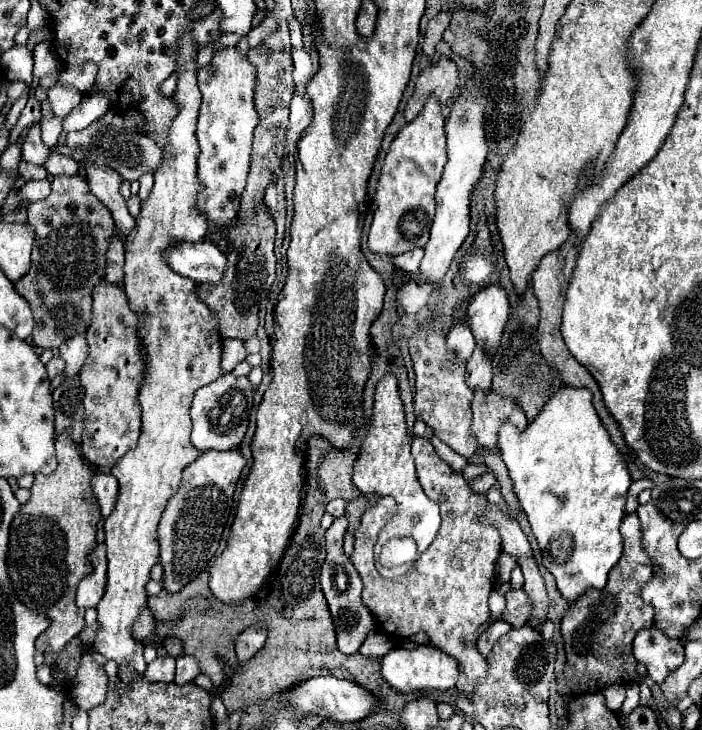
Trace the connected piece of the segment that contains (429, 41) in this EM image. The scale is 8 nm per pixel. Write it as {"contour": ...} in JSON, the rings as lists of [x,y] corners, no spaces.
{"contour":[[[440,11],[426,27],[426,33],[424,33],[424,41],[422,41],[422,51],[426,57],[432,57],[434,55],[434,47],[436,43],[442,39],[442,33],[444,29],[448,27],[450,23],[450,13],[448,11]]]}

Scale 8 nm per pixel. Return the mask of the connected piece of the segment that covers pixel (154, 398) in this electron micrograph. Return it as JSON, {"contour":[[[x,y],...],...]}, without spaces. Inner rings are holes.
{"contour":[[[184,35],[180,41],[180,57],[178,57],[178,87],[174,93],[174,101],[180,107],[180,113],[172,121],[170,135],[168,135],[168,153],[164,153],[162,167],[154,173],[154,189],[146,201],[142,201],[142,213],[136,219],[136,229],[126,237],[126,265],[124,265],[124,291],[130,301],[130,309],[134,313],[144,315],[142,325],[138,327],[138,335],[142,339],[142,357],[144,357],[144,377],[138,393],[138,401],[142,407],[142,431],[138,437],[138,445],[134,451],[128,451],[122,461],[116,461],[112,465],[112,475],[118,479],[118,499],[112,509],[112,513],[104,521],[104,531],[106,531],[106,547],[108,547],[108,583],[106,583],[106,593],[96,605],[98,611],[98,633],[94,639],[94,649],[104,655],[108,661],[116,661],[118,667],[126,661],[132,661],[134,655],[142,655],[144,643],[134,639],[132,635],[132,625],[140,611],[146,607],[146,583],[150,581],[150,569],[158,563],[160,559],[160,549],[158,549],[158,537],[156,529],[160,523],[160,517],[166,509],[168,499],[174,495],[174,491],[180,485],[182,471],[190,463],[194,463],[202,453],[194,449],[190,443],[190,403],[202,385],[218,379],[222,375],[220,367],[220,355],[222,355],[222,337],[218,331],[218,321],[212,317],[212,311],[204,301],[198,299],[196,295],[196,285],[182,277],[176,275],[168,263],[164,261],[162,253],[170,245],[176,243],[198,243],[206,237],[208,223],[204,215],[196,209],[196,195],[200,191],[200,181],[196,175],[196,159],[200,153],[198,141],[196,141],[196,117],[198,117],[198,107],[200,107],[200,91],[196,85],[196,43]]]}

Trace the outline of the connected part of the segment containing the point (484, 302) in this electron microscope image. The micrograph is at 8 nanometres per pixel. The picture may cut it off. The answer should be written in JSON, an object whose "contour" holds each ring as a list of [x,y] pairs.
{"contour":[[[498,283],[484,287],[472,297],[466,321],[476,337],[476,343],[484,345],[488,353],[496,351],[504,325],[508,321],[508,313],[510,313],[508,291]]]}

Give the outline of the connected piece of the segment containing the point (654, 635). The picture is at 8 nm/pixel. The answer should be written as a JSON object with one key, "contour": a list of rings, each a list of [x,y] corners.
{"contour":[[[652,625],[636,635],[634,657],[648,667],[648,677],[654,683],[662,683],[668,673],[684,663],[684,645],[682,641],[670,641]]]}

